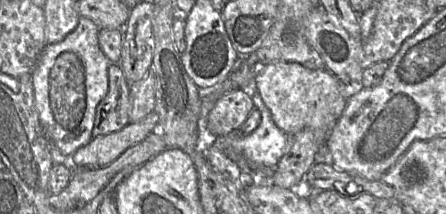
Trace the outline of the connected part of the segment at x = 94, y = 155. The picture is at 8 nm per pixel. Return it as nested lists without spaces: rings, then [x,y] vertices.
[[[152,111],[140,121],[129,123],[119,131],[92,138],[70,156],[70,168],[101,168],[111,164],[128,148],[143,141],[158,121],[157,112]]]

